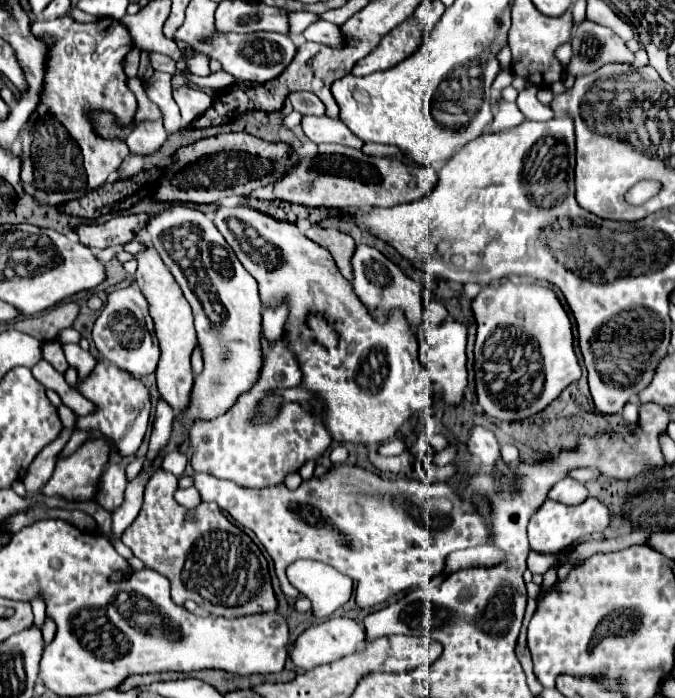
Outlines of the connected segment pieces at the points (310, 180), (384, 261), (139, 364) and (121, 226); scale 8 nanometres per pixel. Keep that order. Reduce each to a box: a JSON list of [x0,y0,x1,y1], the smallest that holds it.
[[274,144,438,210],[352,244,422,326],[92,286,160,376],[76,214,148,248]]

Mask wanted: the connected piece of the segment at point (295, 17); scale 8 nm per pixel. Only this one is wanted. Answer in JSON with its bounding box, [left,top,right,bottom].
[292,12,320,36]

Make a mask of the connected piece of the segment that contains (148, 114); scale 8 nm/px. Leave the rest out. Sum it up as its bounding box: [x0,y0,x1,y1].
[128,78,162,126]

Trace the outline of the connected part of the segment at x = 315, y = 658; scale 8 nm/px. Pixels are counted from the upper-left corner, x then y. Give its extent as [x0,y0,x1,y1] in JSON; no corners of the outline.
[288,616,364,670]

